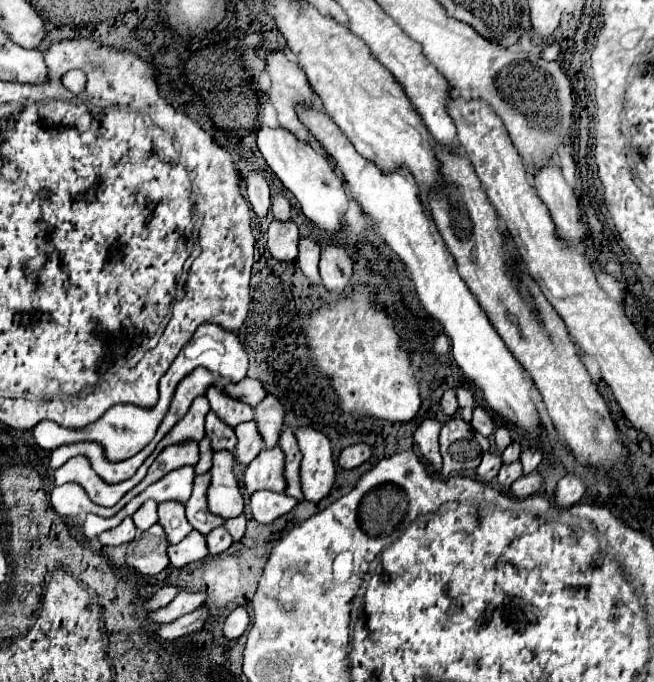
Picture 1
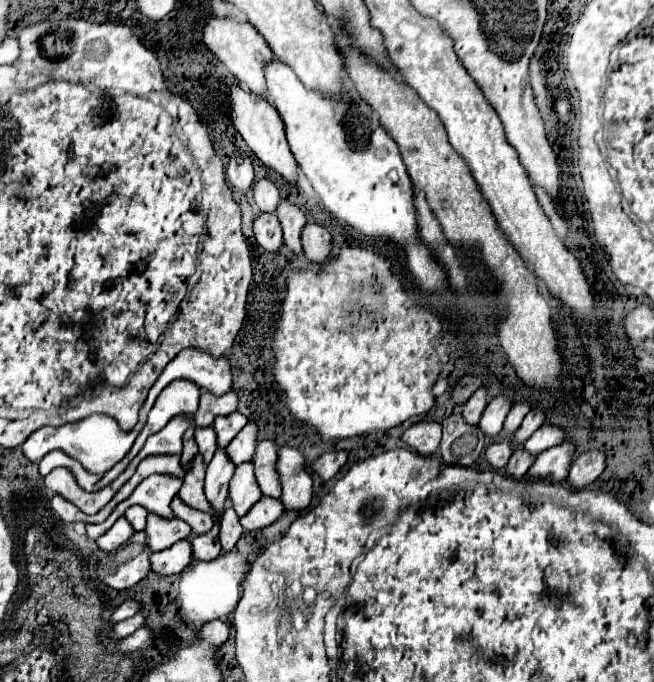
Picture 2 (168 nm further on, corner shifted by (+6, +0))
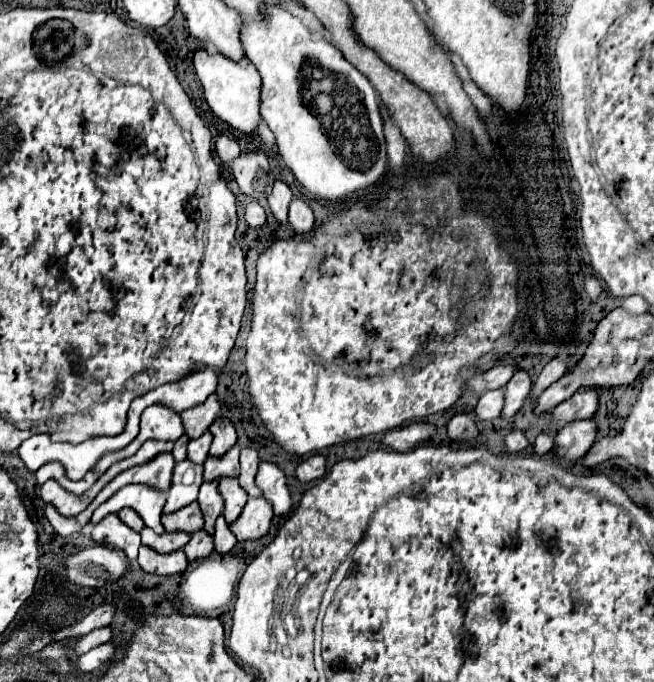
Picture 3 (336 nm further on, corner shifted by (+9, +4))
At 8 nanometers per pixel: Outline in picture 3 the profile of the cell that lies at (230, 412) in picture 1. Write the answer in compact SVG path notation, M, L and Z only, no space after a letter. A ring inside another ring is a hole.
M221 417L215 419L209 431L213 433L213 443L211 443L211 451L209 451L211 457L225 455L237 441L235 427L233 427L233 423L229 419L221 419Z

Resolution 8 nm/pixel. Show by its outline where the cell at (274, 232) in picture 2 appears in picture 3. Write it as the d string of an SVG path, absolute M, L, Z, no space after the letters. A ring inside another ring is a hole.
M251 201L247 207L245 207L245 221L249 227L257 229L257 227L263 227L265 225L265 209L257 203L257 201Z

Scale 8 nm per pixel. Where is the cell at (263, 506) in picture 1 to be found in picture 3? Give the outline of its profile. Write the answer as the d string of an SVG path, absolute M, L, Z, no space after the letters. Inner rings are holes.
M251 497L241 517L231 525L231 531L237 537L237 541L253 541L267 535L271 527L271 519L273 519L271 505L263 497L259 499Z

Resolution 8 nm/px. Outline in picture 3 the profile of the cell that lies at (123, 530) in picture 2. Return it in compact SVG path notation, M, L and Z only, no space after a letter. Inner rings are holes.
M107 515L103 521L99 521L91 531L91 539L105 547L121 549L125 557L129 557L129 561L135 561L137 549L141 547L139 533L123 525L123 521L117 515Z

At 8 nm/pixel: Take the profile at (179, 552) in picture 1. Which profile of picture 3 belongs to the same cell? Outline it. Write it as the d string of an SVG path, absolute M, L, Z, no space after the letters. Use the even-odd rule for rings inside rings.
M139 547L139 557L137 557L137 563L141 565L143 571L147 573L155 573L155 575L173 575L173 573L183 573L189 565L185 553L179 549L175 553L169 553L169 555L161 555L161 553L155 553L153 549L147 549L147 547Z

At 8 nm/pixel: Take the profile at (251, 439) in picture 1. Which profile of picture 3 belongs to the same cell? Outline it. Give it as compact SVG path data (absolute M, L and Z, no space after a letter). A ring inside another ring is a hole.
M217 481L203 483L203 485L201 485L197 503L199 503L201 513L203 513L203 519L205 519L203 529L205 529L207 533L211 533L217 517L223 513L223 497L221 497L219 491L217 491Z

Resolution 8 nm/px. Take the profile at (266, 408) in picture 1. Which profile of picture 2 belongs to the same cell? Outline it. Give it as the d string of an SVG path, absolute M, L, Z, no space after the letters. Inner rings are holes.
M248 421L248 425L226 447L226 453L236 465L240 465L240 463L250 461L254 457L256 445L258 445L258 423Z

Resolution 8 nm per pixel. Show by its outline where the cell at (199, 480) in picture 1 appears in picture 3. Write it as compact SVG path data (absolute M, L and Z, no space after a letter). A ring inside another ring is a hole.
M193 501L191 505L187 505L187 507L183 507L183 509L175 511L175 513L163 515L161 521L163 521L165 531L195 533L195 531L203 529L203 515L201 515L201 509L199 509L197 501Z

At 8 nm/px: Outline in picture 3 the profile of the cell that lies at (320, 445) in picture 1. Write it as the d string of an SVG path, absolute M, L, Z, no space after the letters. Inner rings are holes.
M265 461L259 465L257 487L263 491L263 497L271 503L275 515L283 515L291 509L291 493L285 483L285 475L277 465Z

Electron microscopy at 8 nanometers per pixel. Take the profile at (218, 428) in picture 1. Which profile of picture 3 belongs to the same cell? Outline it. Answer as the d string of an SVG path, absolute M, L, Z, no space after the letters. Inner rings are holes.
M203 433L199 439L193 439L189 441L189 451L187 451L187 459L193 461L193 463L199 463L203 465L203 461L207 459L209 455L209 445L211 445L211 433Z

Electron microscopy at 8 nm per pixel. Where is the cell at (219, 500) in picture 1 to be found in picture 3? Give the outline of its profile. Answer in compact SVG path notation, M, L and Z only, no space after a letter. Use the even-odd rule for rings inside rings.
M181 461L173 469L171 489L167 491L167 503L163 513L173 513L183 505L189 505L197 499L197 491L203 483L203 465L193 465L191 461Z

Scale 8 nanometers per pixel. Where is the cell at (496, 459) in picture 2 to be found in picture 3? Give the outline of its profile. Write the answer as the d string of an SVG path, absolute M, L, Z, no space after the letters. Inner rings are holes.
M511 431L505 437L505 447L507 447L507 453L519 453L519 451L529 447L529 441L527 441L523 431Z

